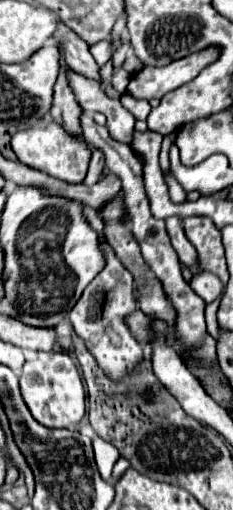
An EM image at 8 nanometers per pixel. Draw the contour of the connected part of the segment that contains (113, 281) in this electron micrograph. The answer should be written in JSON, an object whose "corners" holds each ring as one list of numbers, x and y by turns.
{"corners":[[103,242,103,250,107,252,107,266,85,288,83,296,77,300,77,304,69,312,69,318,73,322,77,336,81,336,85,340,89,352,97,358,99,366,109,374,109,378,123,380,125,376,129,376,131,368,143,356,141,344,131,336,127,324,123,322,123,318,137,308,135,282,133,282,133,276,129,274,129,270,125,270,121,260,113,254,113,250,105,242]]}

